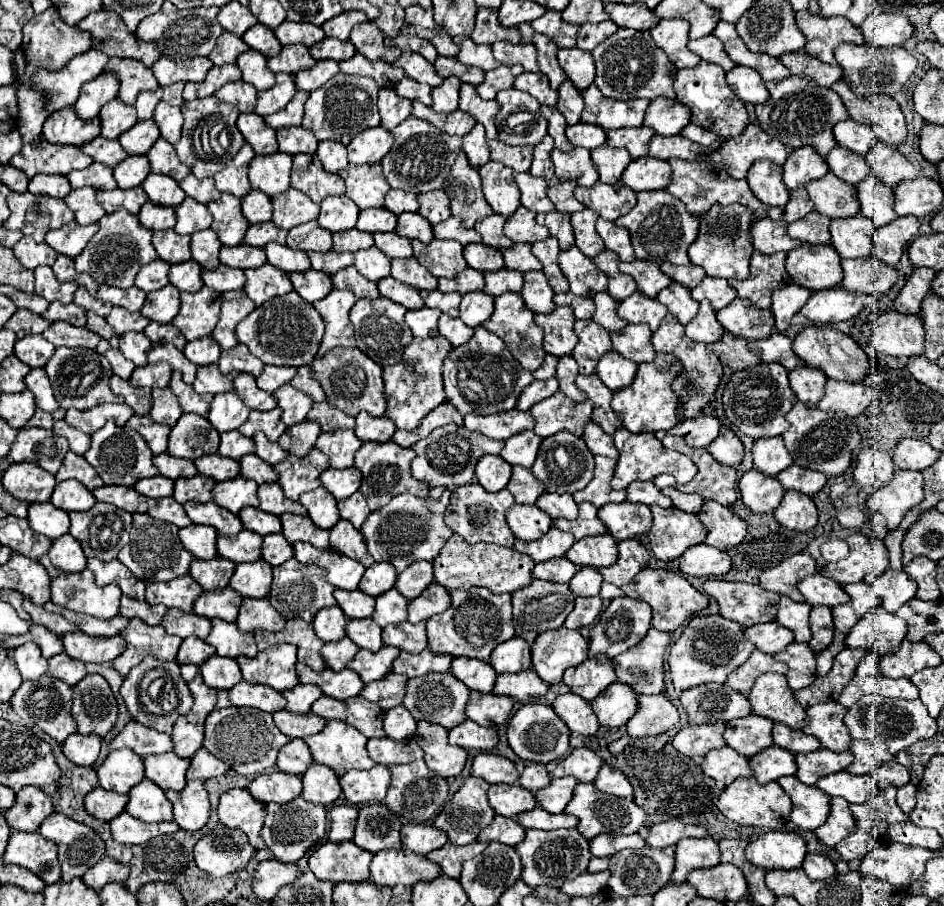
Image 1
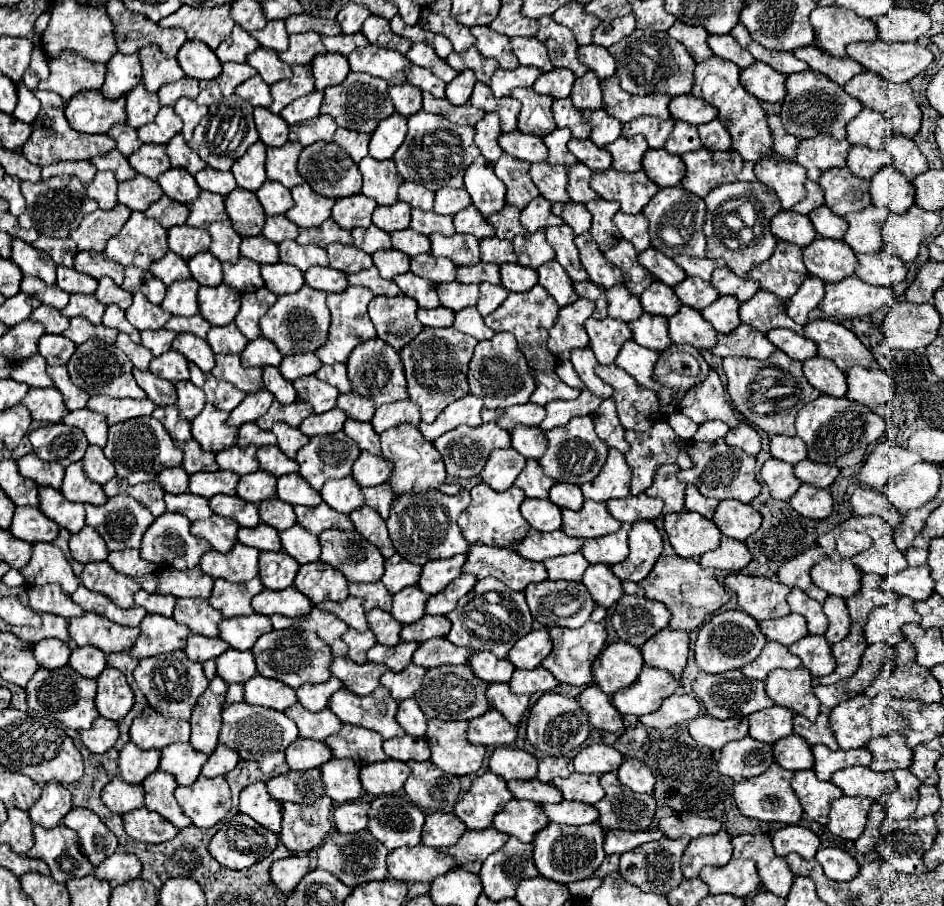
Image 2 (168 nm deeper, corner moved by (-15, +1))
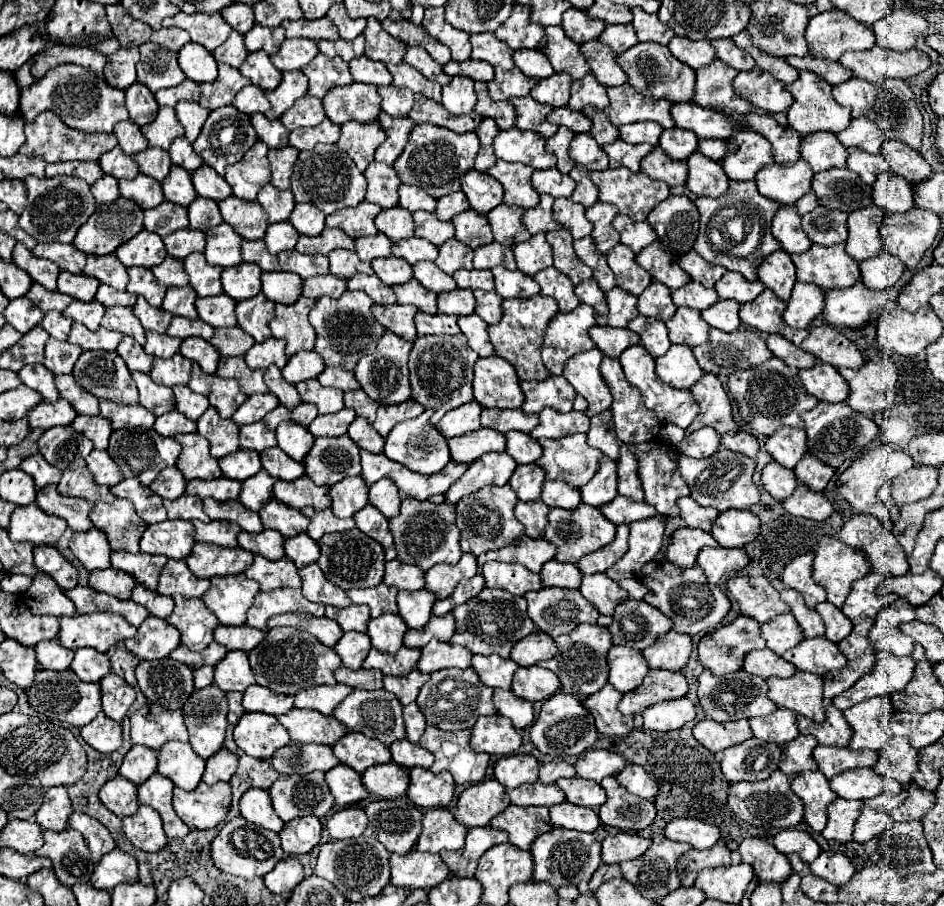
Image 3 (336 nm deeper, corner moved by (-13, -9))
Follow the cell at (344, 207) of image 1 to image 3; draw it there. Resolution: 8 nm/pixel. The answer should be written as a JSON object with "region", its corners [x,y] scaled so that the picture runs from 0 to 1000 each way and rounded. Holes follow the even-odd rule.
{"region":[[[383,223],[377,230],[367,230],[356,236],[345,238],[345,249],[347,252],[360,252],[364,254],[371,263],[381,263],[381,260],[396,260],[400,254],[396,249],[396,241],[405,230],[394,223]]]}

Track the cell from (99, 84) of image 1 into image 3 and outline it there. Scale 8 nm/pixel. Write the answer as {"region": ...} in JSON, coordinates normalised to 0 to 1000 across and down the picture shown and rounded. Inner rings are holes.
{"region":[[[127,53],[121,62],[114,62],[114,71],[110,75],[110,86],[117,95],[133,99],[144,91],[144,71],[148,66],[146,53]]]}

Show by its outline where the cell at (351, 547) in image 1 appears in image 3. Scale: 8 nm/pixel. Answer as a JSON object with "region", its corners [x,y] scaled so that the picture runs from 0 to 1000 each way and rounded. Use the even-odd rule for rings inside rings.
{"region":[[[390,556],[381,565],[375,567],[375,574],[377,574],[377,581],[383,587],[388,587],[392,594],[400,596],[407,603],[409,618],[417,618],[419,616],[419,605],[417,605],[417,596],[415,596],[409,570],[405,570],[394,556]]]}

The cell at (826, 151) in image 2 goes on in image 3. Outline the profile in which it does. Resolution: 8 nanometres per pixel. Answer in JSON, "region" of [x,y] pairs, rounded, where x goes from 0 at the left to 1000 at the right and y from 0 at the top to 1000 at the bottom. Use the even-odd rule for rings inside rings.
{"region":[[[862,146],[858,150],[852,150],[847,159],[847,168],[862,190],[894,185],[898,172],[896,163],[881,146]]]}

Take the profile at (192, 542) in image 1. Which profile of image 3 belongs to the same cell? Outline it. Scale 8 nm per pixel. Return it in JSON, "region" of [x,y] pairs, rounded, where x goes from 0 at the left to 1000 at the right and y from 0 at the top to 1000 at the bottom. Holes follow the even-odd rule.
{"region":[[[206,574],[203,578],[208,583],[208,598],[225,598],[225,600],[239,603],[239,605],[248,605],[248,600],[252,600],[250,592],[252,592],[254,583],[248,576],[235,576],[235,574],[212,576],[212,574]]]}

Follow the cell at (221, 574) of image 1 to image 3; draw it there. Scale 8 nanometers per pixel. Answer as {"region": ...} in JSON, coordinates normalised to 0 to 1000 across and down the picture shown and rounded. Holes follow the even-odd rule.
{"region":[[[206,600],[206,609],[197,616],[199,627],[210,638],[227,638],[227,636],[242,636],[261,631],[267,623],[269,611],[254,603],[250,605],[231,605],[227,600]]]}

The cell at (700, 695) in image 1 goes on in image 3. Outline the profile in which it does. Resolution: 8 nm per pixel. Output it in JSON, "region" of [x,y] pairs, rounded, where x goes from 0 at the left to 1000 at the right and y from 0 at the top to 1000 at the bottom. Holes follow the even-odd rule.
{"region":[[[746,740],[739,748],[739,773],[742,773],[748,790],[756,792],[761,797],[818,788],[824,779],[818,777],[818,773],[811,768],[811,764],[814,764],[811,751],[807,746],[794,746],[790,740],[782,740],[782,742],[769,744],[769,746],[756,746],[752,740]]]}

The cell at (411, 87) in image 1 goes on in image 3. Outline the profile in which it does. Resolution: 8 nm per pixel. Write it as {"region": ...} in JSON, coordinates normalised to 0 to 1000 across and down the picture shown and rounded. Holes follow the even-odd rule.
{"region":[[[426,68],[426,71],[411,71],[411,77],[415,82],[415,93],[417,95],[430,95],[436,102],[445,102],[451,108],[466,113],[466,93],[449,86],[439,73]]]}

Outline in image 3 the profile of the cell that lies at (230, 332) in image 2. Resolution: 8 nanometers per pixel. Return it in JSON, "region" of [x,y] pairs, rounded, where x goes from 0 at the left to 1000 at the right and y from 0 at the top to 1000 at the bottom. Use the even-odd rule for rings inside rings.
{"region":[[[248,360],[248,362],[231,362],[227,366],[222,380],[227,384],[231,384],[231,389],[235,393],[254,393],[254,391],[261,391],[261,386],[269,380],[269,373],[265,369],[261,369],[252,360]]]}

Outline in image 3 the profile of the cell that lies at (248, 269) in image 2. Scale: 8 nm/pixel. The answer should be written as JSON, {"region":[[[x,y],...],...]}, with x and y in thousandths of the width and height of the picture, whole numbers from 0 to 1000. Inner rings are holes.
{"region":[[[256,289],[248,296],[239,296],[235,300],[235,316],[242,327],[248,331],[261,331],[275,322],[275,302],[278,296],[273,296],[269,289]]]}

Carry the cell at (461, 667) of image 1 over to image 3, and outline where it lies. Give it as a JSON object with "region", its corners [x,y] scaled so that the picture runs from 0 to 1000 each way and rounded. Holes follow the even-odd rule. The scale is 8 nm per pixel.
{"region":[[[504,722],[500,726],[500,737],[506,742],[511,755],[515,755],[519,759],[540,762],[542,746],[544,746],[549,733],[544,733],[544,728],[540,728],[540,726],[534,728],[528,722],[521,722],[521,724]]]}

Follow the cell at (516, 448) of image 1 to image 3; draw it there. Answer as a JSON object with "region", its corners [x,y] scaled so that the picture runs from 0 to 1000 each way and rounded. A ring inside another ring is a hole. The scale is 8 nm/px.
{"region":[[[538,477],[536,479],[536,499],[549,510],[549,512],[561,512],[561,510],[568,510],[572,503],[574,503],[574,494],[572,490],[555,479],[555,477]]]}

